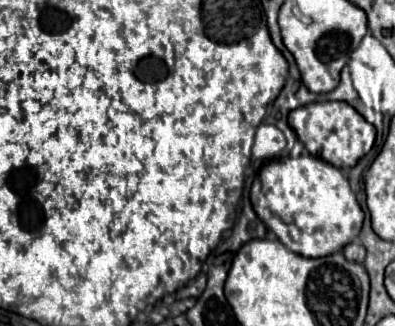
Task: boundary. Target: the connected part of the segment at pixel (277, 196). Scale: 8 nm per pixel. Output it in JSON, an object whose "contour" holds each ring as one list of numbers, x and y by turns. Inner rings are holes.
{"contour":[[310,154,270,160,252,186,250,200,262,222,296,254,320,258,342,250,360,234,364,212,340,168]]}

